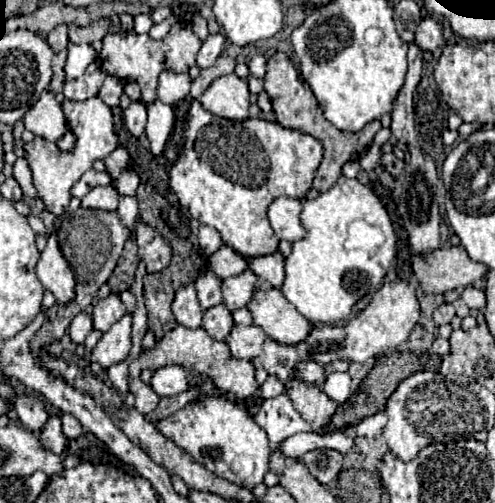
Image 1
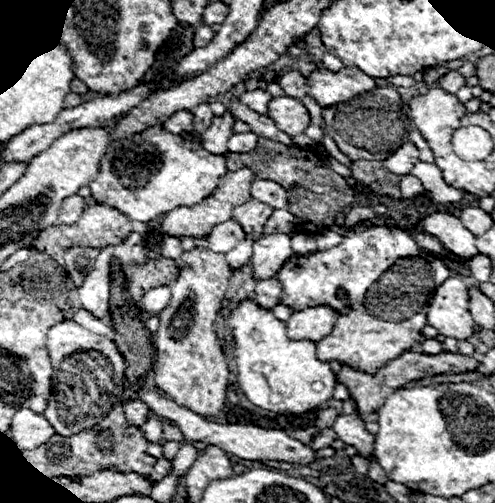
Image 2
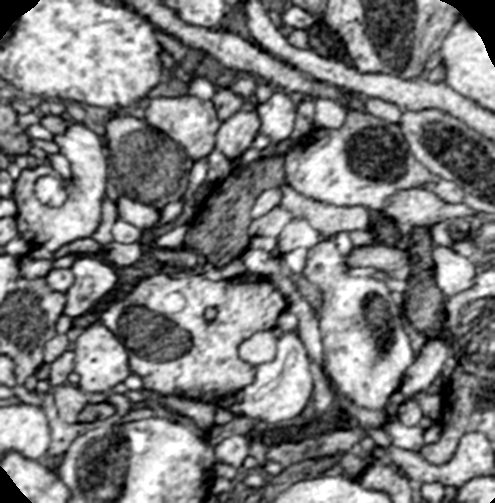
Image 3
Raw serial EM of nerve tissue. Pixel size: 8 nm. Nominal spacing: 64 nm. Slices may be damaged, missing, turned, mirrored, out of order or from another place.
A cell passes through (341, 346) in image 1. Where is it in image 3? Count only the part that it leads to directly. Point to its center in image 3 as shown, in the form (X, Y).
(365, 351)

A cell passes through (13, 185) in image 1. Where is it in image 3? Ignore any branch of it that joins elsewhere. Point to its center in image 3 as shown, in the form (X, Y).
(55, 125)

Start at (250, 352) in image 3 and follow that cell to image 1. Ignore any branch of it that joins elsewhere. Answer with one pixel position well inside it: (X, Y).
(284, 213)

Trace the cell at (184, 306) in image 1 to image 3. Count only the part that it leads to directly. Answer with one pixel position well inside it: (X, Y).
(266, 200)

